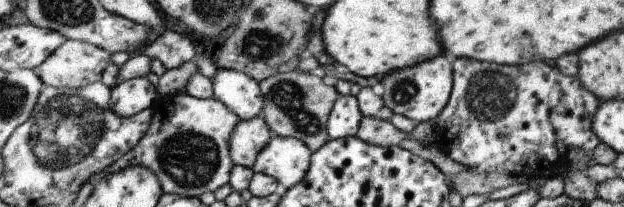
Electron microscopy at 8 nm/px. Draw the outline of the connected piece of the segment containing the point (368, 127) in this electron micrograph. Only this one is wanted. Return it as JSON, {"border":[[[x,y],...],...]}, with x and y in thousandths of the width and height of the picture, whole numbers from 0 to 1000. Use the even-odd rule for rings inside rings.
{"border":[[[580,560],[569,662],[588,696],[625,710],[639,696],[652,647],[636,628],[623,585]]]}

